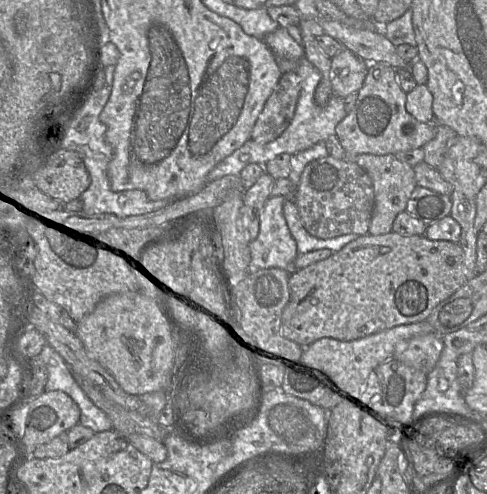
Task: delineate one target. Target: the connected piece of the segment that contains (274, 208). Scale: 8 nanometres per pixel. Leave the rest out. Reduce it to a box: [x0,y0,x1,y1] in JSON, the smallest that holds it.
[248,195,298,273]

